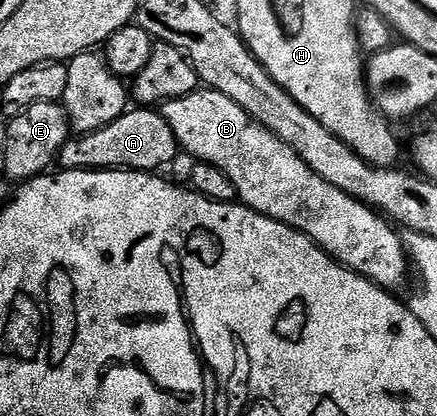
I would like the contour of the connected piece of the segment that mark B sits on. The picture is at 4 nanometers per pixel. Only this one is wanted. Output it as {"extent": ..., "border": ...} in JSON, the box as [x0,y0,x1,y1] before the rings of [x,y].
{"extent":[159,87,411,291],"border":[[[201,87],[196,93],[166,101],[160,106],[159,112],[163,119],[167,119],[178,146],[184,152],[189,153],[196,161],[219,167],[219,171],[223,171],[223,175],[227,175],[227,179],[235,183],[240,204],[307,235],[328,257],[350,269],[352,273],[373,281],[381,289],[397,291],[404,283],[405,276],[408,273],[410,276],[411,262],[405,254],[402,234],[386,218],[351,195],[339,191],[339,187],[331,187],[331,183],[319,179],[319,175],[315,175],[315,171],[311,171],[311,167],[307,167],[307,163],[303,163],[303,159],[299,159],[299,155],[295,155],[295,151],[287,147],[287,143],[283,143],[271,131],[267,131],[267,127],[251,119],[251,115],[247,115],[247,111],[239,107],[239,103],[231,103],[227,95]]]}

